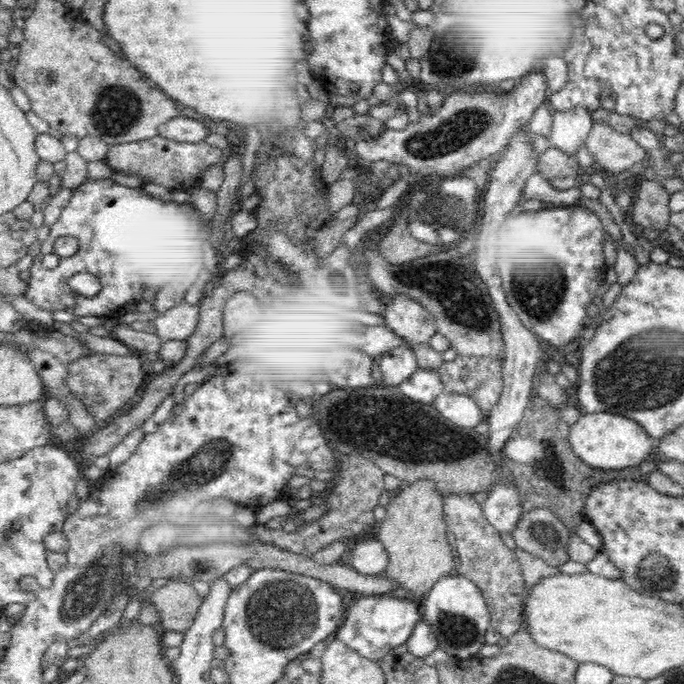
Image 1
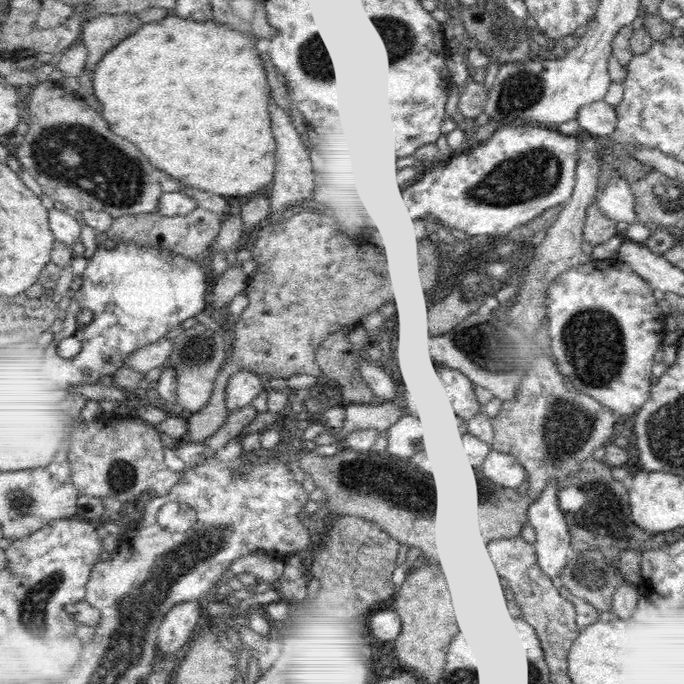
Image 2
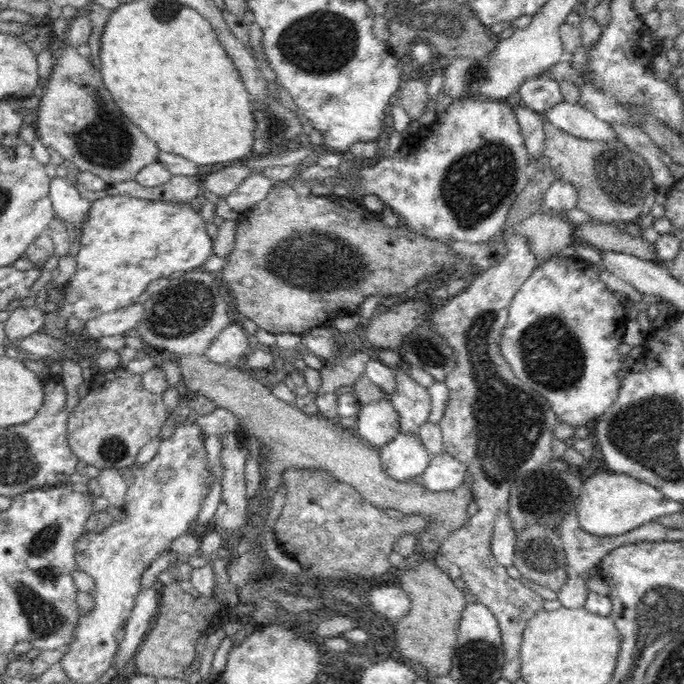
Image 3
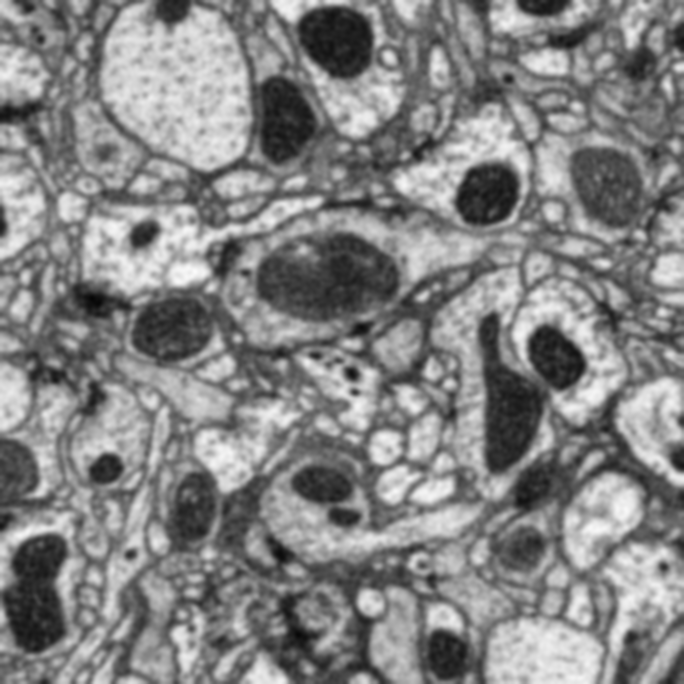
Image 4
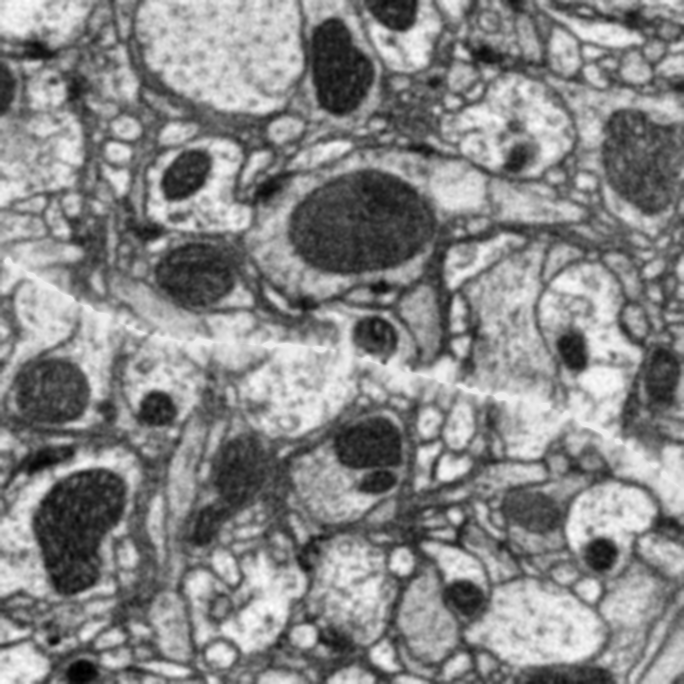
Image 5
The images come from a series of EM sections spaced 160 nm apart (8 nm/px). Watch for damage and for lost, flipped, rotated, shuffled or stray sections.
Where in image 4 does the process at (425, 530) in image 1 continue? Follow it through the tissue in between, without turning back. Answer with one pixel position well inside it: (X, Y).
(395, 645)

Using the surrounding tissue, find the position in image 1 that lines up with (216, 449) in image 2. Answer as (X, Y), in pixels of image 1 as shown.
(203, 379)

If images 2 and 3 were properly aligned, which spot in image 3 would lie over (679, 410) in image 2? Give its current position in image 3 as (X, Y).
(632, 403)

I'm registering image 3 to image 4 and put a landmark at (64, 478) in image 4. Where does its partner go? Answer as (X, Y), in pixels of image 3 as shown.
(74, 462)

